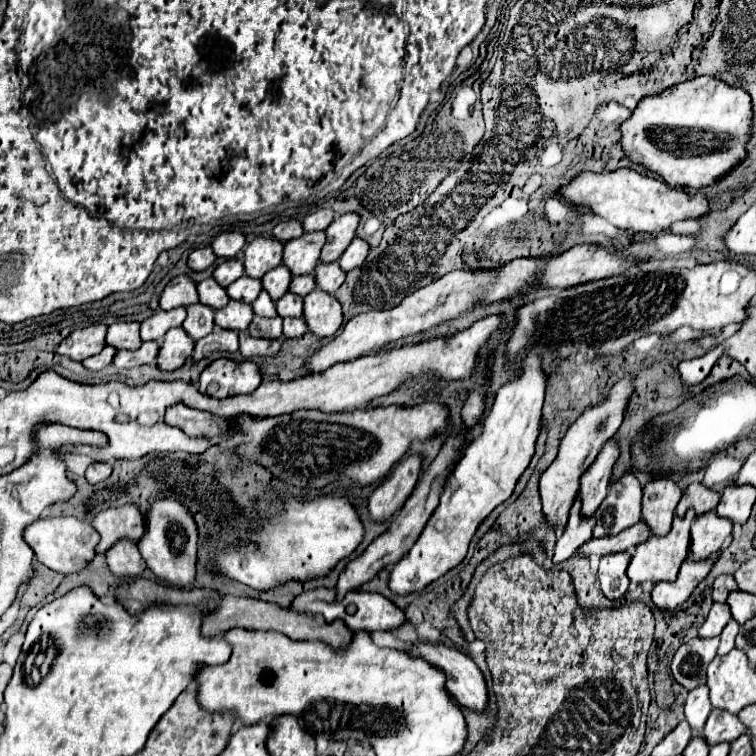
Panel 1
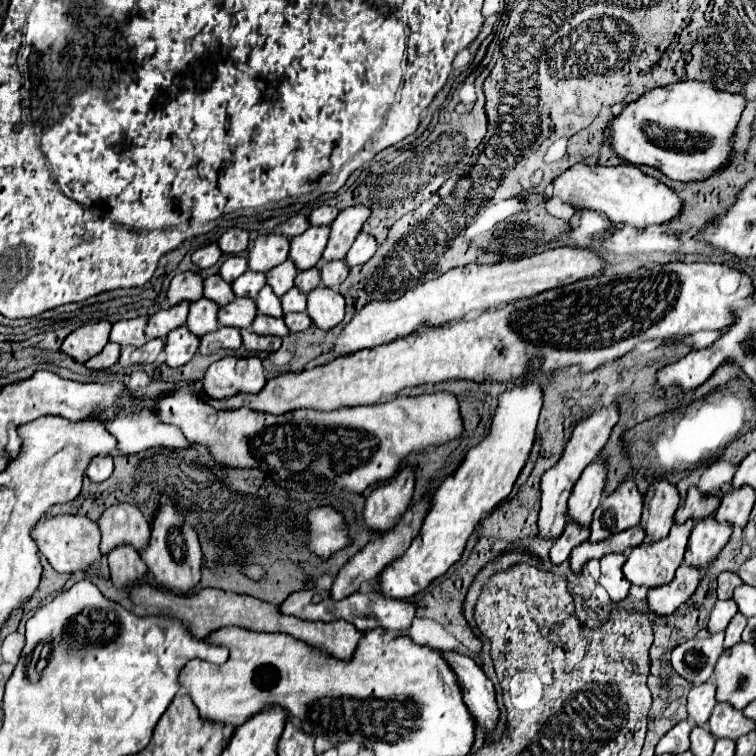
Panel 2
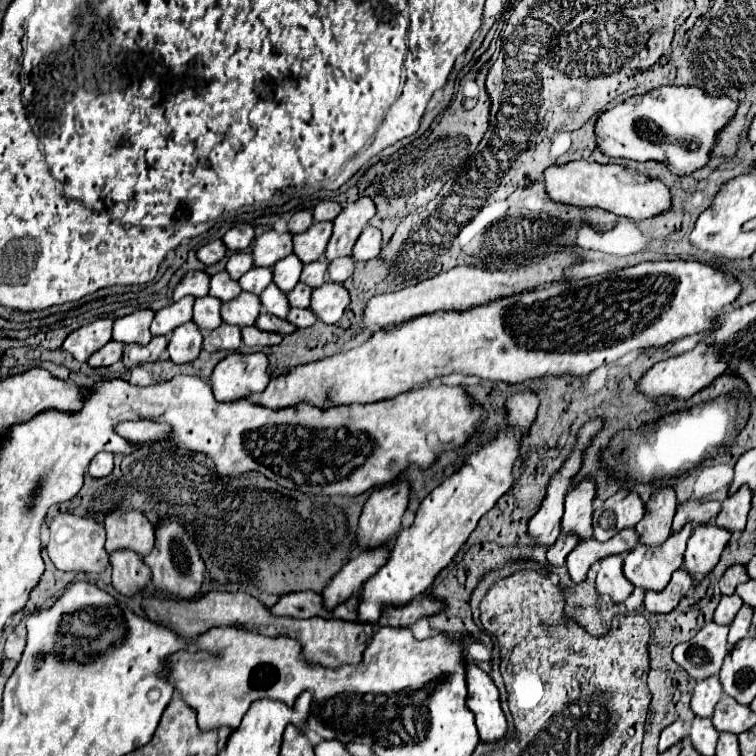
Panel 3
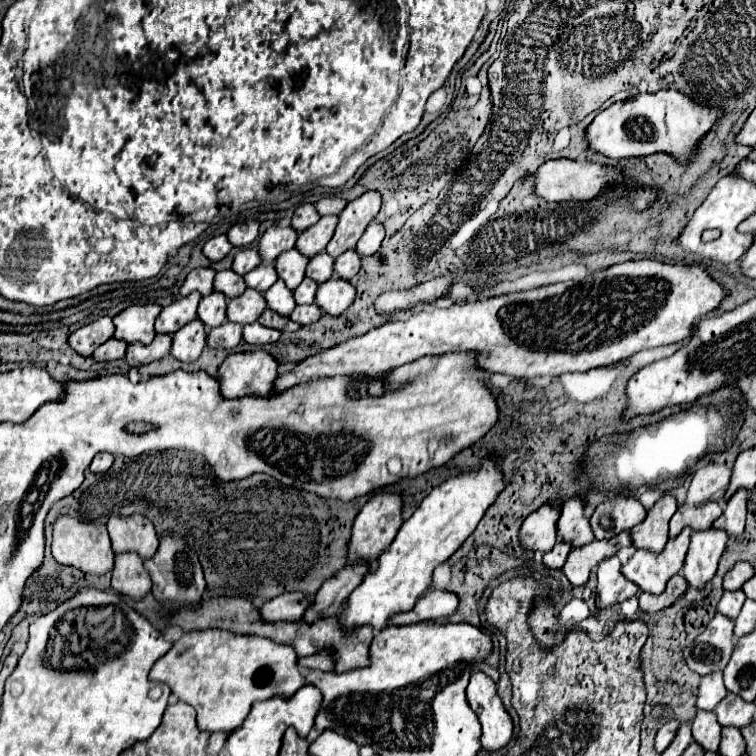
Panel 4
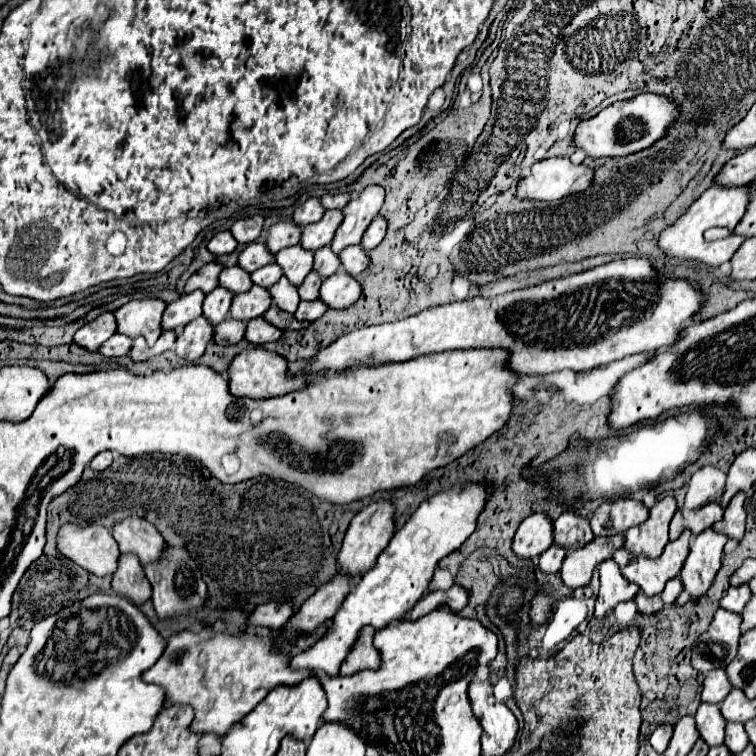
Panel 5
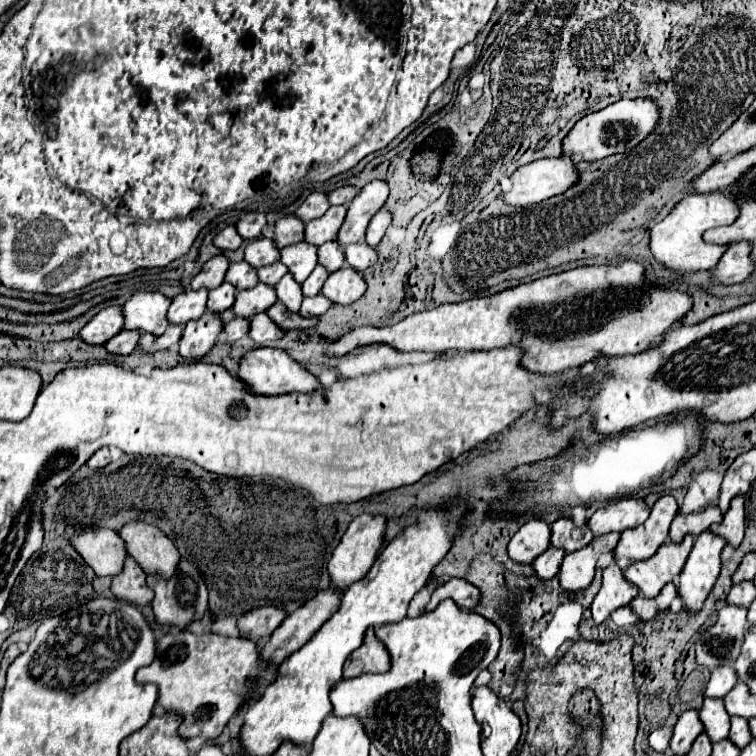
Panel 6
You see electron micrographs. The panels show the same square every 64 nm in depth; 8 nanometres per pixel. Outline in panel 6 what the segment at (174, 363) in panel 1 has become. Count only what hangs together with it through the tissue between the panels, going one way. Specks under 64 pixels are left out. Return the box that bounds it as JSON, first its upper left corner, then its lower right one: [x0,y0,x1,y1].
[178,310,230,360]

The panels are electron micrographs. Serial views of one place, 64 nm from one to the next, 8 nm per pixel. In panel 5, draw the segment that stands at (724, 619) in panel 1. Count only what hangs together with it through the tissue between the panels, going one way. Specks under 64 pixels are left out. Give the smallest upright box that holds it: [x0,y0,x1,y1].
[720,584,752,612]

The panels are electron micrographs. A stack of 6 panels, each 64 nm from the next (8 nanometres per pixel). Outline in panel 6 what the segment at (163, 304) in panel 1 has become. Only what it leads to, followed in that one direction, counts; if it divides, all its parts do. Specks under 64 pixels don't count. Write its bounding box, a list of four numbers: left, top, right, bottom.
[190,254,230,290]

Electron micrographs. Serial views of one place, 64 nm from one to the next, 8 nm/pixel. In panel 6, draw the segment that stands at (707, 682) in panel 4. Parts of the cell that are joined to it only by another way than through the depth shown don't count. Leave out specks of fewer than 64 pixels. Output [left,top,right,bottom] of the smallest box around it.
[706,666,738,698]

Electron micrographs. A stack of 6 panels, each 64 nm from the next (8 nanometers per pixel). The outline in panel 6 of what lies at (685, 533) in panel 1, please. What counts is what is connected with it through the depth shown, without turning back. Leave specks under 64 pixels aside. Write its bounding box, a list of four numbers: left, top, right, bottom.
[624,536,692,598]

